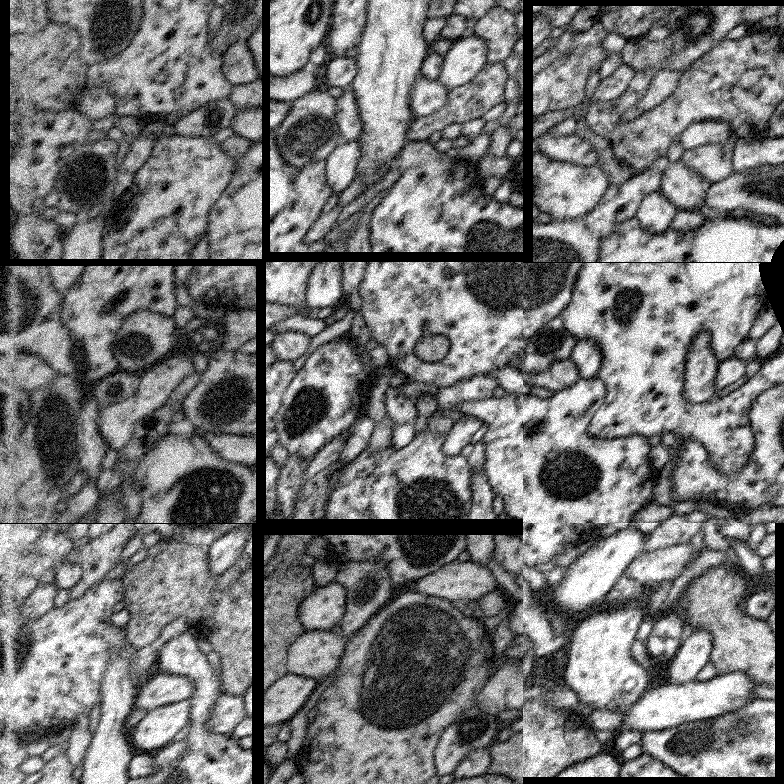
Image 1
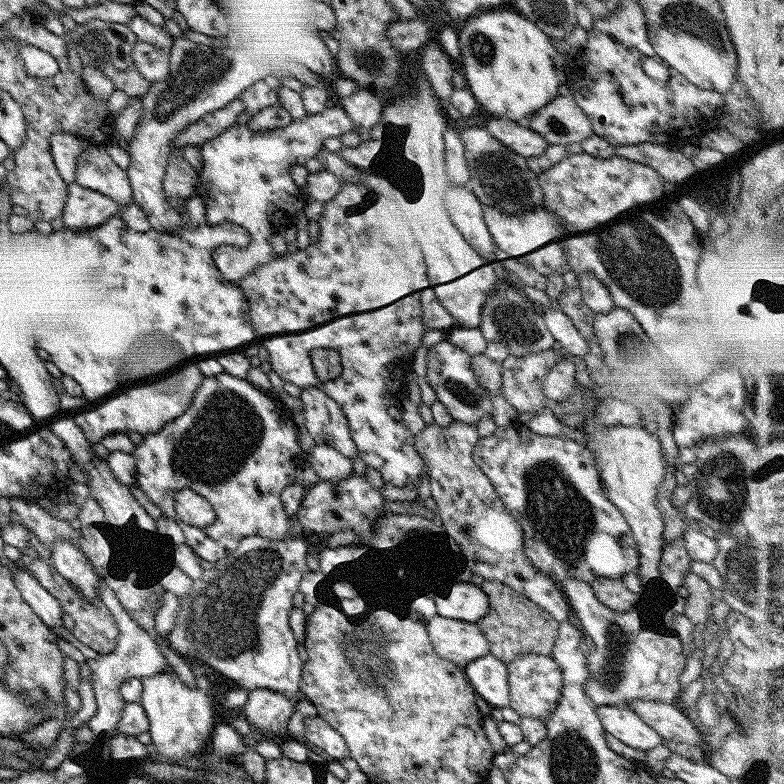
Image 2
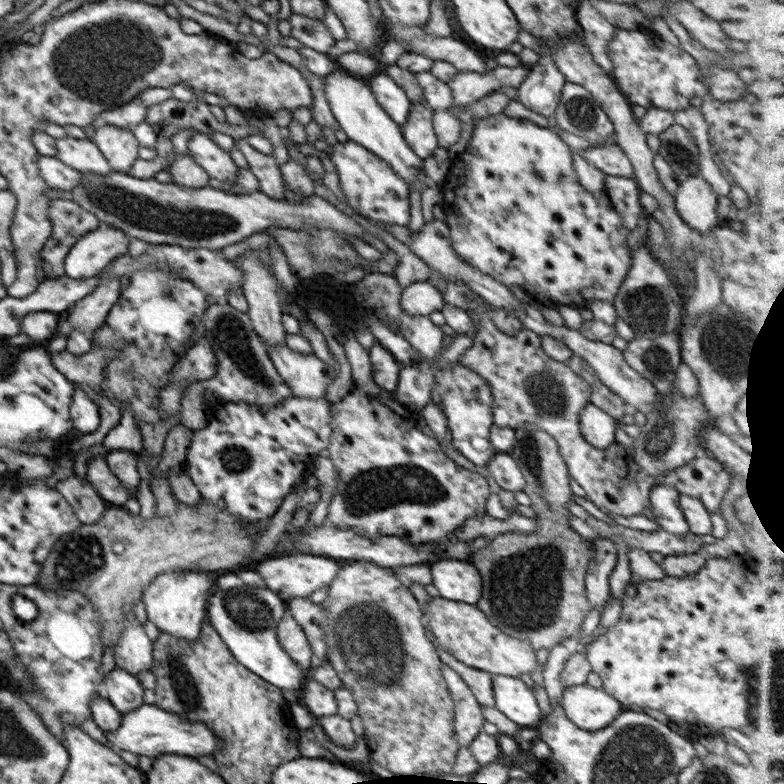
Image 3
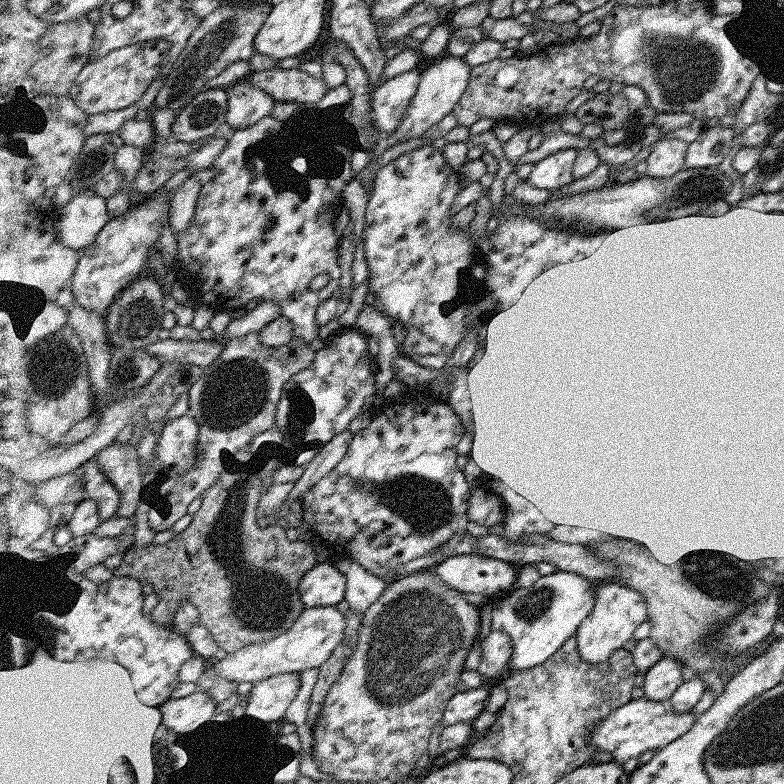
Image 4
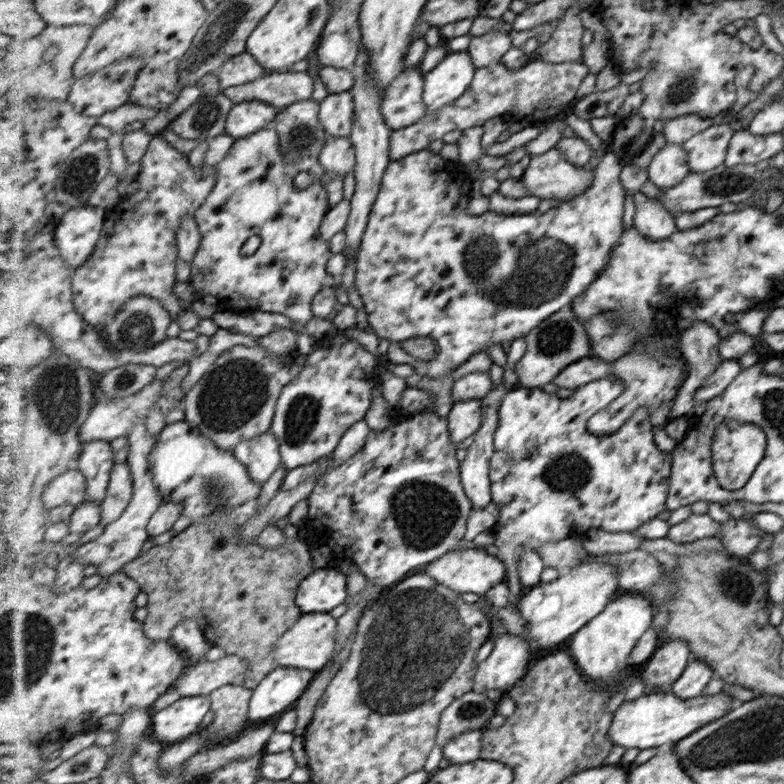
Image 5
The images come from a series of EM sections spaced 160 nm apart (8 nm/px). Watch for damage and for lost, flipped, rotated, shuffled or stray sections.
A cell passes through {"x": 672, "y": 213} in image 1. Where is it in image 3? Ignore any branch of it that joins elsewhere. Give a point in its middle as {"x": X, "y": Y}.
{"x": 93, "y": 253}

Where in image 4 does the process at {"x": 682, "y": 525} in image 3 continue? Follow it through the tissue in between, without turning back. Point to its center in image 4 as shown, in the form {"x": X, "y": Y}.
{"x": 95, "y": 487}

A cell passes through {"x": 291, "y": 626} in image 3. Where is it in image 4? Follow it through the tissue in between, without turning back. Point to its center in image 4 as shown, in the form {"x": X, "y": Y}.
{"x": 496, "y": 651}

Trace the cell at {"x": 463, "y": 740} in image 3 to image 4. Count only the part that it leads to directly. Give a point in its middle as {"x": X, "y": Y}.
{"x": 330, "y": 671}

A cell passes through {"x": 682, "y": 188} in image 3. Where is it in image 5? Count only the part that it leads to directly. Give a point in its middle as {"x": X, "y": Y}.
{"x": 77, "y": 230}

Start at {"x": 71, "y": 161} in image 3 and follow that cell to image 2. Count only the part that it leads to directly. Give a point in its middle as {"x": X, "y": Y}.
{"x": 95, "y": 170}

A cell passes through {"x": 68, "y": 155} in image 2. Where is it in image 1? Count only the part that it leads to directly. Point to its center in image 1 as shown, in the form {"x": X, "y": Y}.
{"x": 699, "y": 134}

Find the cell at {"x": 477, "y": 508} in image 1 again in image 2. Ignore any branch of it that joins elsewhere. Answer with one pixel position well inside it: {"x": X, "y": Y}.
{"x": 237, "y": 619}

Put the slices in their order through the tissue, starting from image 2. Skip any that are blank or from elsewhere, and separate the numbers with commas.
2, 1, 5, 4, 3

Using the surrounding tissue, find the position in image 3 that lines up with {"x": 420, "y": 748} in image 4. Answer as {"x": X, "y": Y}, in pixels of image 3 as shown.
{"x": 363, "y": 748}

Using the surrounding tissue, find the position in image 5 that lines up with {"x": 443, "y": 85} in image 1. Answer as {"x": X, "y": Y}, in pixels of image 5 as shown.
{"x": 435, "y": 95}

